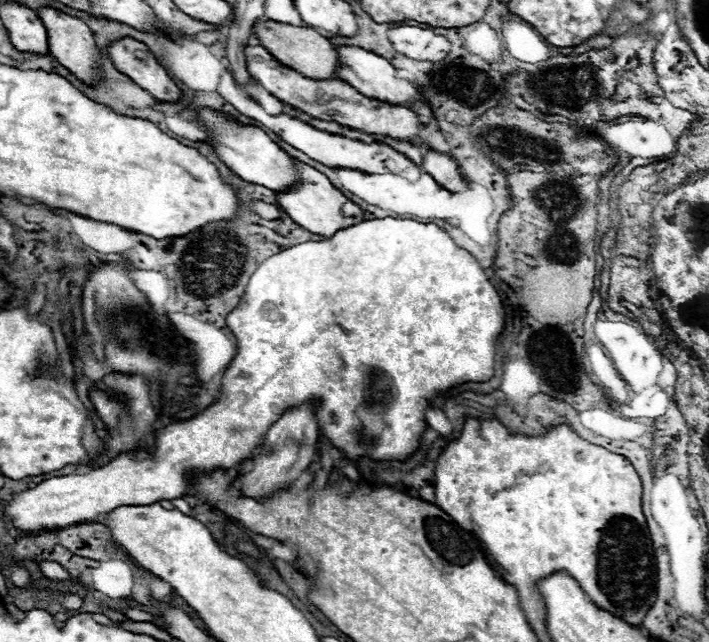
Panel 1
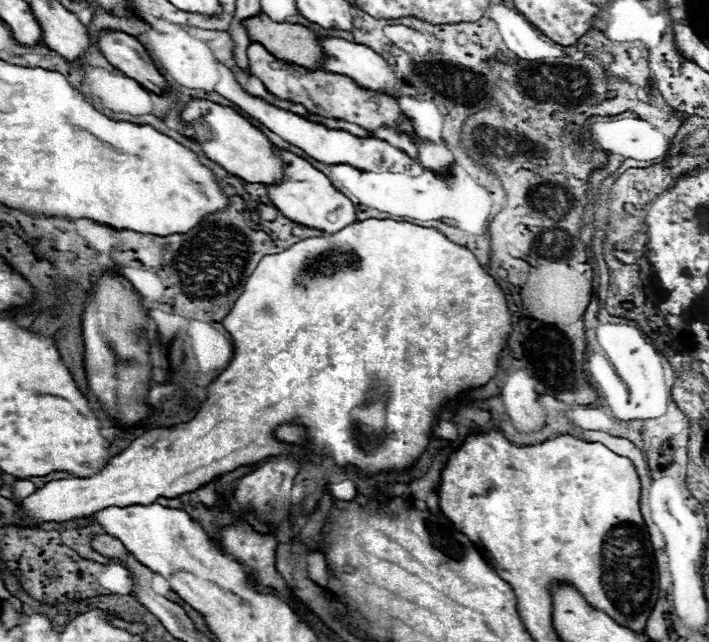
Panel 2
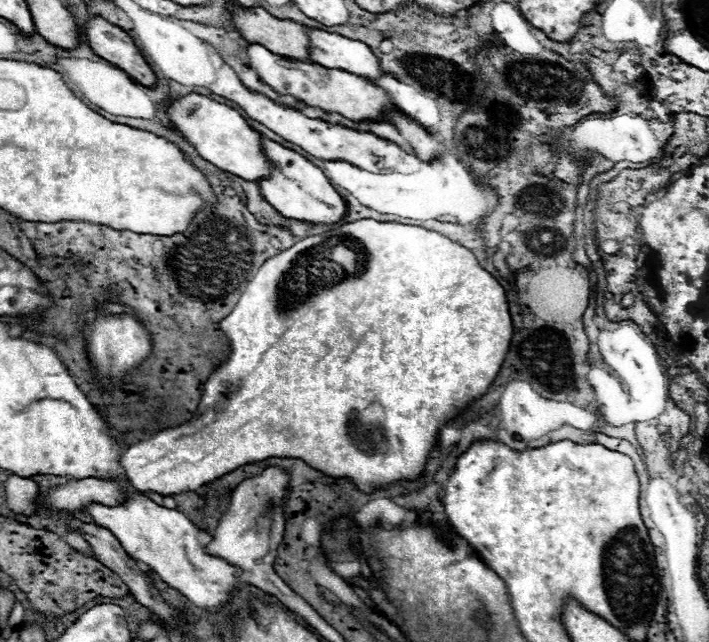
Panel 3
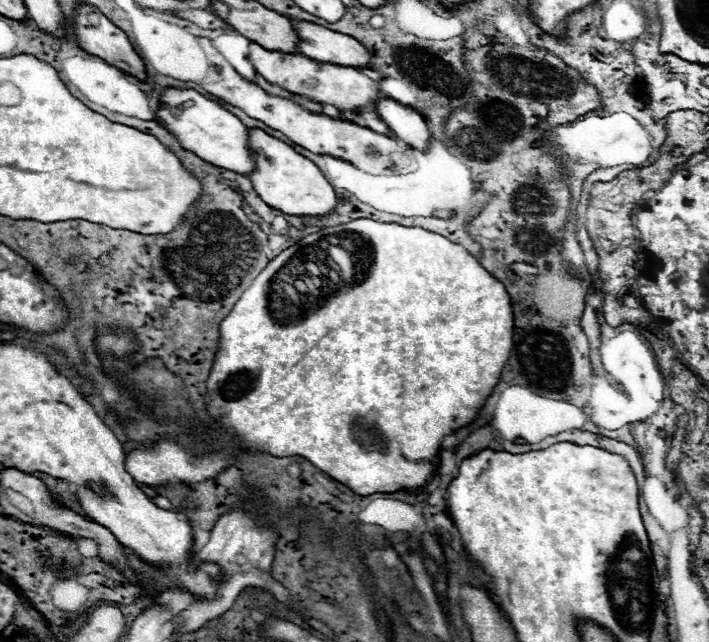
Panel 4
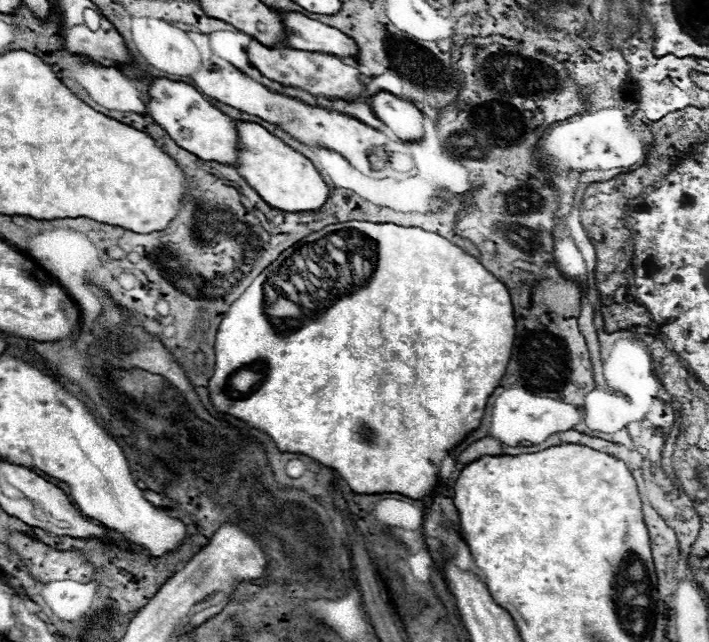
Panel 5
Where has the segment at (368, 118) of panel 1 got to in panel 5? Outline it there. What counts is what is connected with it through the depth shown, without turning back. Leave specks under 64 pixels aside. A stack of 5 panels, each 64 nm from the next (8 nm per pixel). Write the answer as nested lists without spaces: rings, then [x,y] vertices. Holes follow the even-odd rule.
[[[252,40],[248,44],[248,60],[256,70],[260,70],[262,76],[280,82],[284,86],[300,88],[314,96],[324,96],[328,100],[356,100],[366,92],[366,84],[358,78],[360,72],[354,66],[344,64],[340,58],[326,56],[326,54],[310,54],[304,50],[274,46],[266,48],[258,40]]]

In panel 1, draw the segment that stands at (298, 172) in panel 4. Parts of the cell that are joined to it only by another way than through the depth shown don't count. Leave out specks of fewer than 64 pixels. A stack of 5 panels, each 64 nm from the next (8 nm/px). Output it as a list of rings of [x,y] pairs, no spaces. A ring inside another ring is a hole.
[[[298,162],[298,170],[302,174],[302,184],[296,190],[290,192],[278,192],[278,204],[286,210],[286,214],[302,228],[306,228],[312,234],[332,238],[338,230],[344,230],[348,226],[356,226],[364,220],[364,212],[360,206],[356,206],[352,200],[348,200],[338,188],[332,186],[332,182],[312,166],[306,166]]]

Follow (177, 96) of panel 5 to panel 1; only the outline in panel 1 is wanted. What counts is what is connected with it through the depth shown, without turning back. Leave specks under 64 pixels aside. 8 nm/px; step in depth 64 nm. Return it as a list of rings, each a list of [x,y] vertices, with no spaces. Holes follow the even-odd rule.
[[[200,110],[204,122],[212,128],[212,136],[208,144],[214,148],[214,152],[220,156],[220,160],[242,180],[260,184],[264,188],[270,188],[272,192],[288,192],[294,186],[300,184],[300,174],[294,166],[294,158],[286,154],[276,142],[272,142],[260,128],[254,126],[238,126],[234,120],[216,114],[212,110]]]

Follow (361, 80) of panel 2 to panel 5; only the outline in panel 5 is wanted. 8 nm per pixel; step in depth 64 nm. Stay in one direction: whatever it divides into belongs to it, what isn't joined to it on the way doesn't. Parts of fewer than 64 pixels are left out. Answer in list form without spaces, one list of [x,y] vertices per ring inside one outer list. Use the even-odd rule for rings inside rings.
[[[280,12],[280,14],[286,22],[290,48],[332,54],[338,58],[356,58],[358,56],[356,42],[350,36],[342,34],[340,30],[330,28],[322,22],[310,20],[296,12]]]

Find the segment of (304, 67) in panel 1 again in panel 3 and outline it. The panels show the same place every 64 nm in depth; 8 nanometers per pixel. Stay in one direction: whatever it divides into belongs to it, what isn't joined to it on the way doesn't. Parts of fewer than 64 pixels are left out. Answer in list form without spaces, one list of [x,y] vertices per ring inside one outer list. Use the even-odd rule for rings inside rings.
[[[236,6],[230,14],[234,26],[250,44],[262,44],[284,58],[310,62],[310,38],[306,26],[292,20],[278,20],[262,6],[252,10],[240,10]]]

